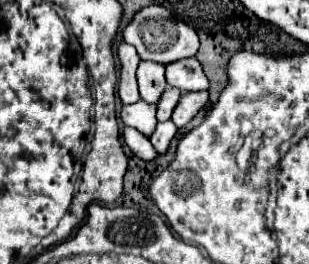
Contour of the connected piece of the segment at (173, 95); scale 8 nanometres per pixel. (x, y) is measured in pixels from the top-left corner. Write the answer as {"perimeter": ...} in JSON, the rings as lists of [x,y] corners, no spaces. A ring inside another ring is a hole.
{"perimeter":[[[166,88],[166,92],[162,94],[160,102],[158,102],[158,122],[166,122],[172,118],[172,112],[176,108],[176,104],[180,102],[180,96],[182,92],[176,90],[176,88]]]}

